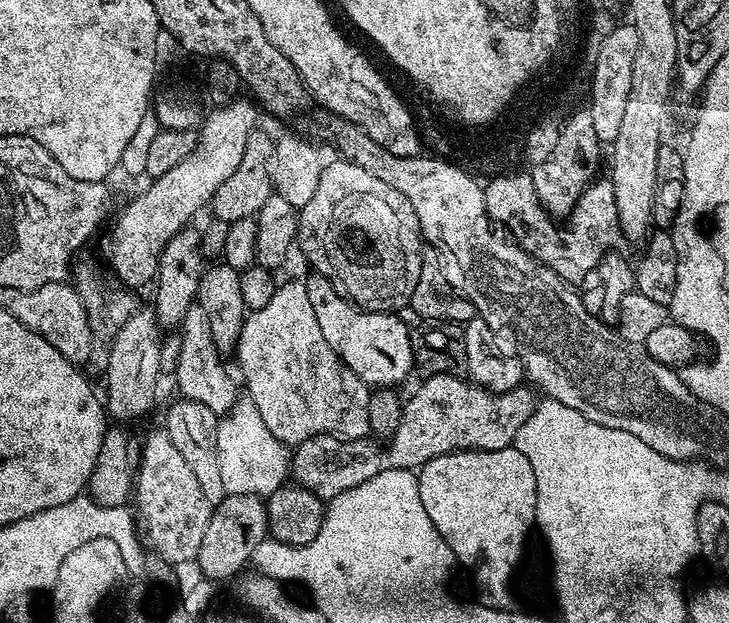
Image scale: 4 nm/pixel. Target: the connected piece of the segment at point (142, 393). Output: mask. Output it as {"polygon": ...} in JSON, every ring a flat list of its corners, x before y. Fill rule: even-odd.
{"polygon":[[141,307,121,326,108,352,108,400,106,412,113,421,136,420,148,412,152,395,156,392,156,379,162,375,160,366,161,337,158,338,156,314,151,307]]}

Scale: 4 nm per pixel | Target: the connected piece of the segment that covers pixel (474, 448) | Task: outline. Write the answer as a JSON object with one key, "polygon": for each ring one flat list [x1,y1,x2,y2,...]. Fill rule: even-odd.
{"polygon":[[430,376,425,384,404,404,404,413,398,422,398,430,383,448,376,438,346,440,342,436,312,436,295,445,290,456,290,476,301,488,310,490,318,499,331,502,338,494,374,478,391,468,411,468,419,470,434,458,451,452,493,452,513,447,518,430,536,411,537,397,532,397,533,389,521,386,509,392,491,392,479,384,469,382,459,376]]}

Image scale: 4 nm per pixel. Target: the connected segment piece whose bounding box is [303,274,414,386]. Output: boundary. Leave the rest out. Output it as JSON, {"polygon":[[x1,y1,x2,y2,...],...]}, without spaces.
{"polygon":[[319,274,303,281,306,286,306,294,310,294,310,306,314,310,314,318,318,318,318,330,322,330,322,338,326,338,328,345,340,355,344,365,358,378,369,386,397,386,408,376,408,371,413,371,412,336,408,328,399,319,399,315,390,312,365,312,349,302,336,291,327,278]]}

